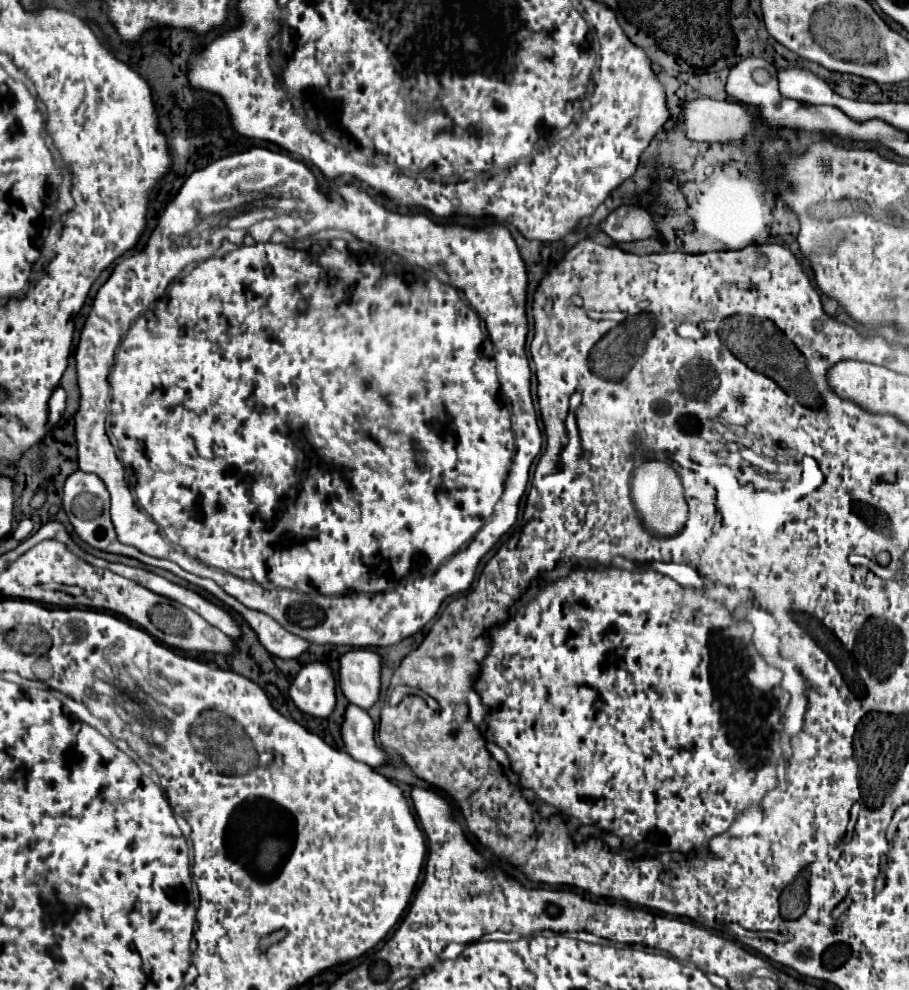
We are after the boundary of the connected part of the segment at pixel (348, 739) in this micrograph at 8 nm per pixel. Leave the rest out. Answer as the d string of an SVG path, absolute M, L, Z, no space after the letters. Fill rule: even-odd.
M348 704L342 726L340 726L340 734L344 740L346 752L354 760L364 762L370 768L382 766L388 760L384 750L374 740L374 722L366 714L366 710L354 704Z

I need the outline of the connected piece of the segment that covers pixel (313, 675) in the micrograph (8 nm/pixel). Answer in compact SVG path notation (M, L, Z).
M306 664L290 684L290 698L298 710L326 718L336 706L336 682L326 664Z

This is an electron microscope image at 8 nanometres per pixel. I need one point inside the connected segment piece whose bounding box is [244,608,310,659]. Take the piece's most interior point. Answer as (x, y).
(278, 643)

